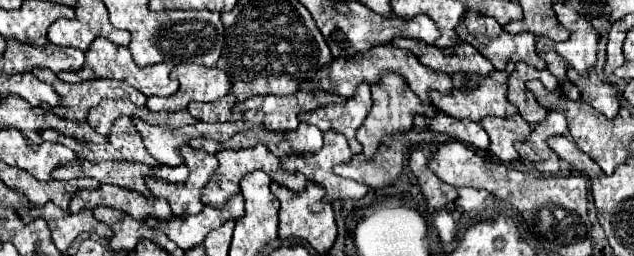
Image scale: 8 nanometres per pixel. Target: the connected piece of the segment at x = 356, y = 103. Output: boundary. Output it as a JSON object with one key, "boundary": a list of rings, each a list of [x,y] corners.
{"boundary":[[[359,85],[353,99],[345,101],[345,105],[331,105],[321,107],[319,111],[311,111],[307,115],[301,115],[301,121],[307,125],[315,125],[321,131],[333,129],[347,137],[347,143],[351,151],[357,155],[363,151],[361,143],[355,139],[357,127],[365,121],[372,107],[371,91],[369,85]]]}

